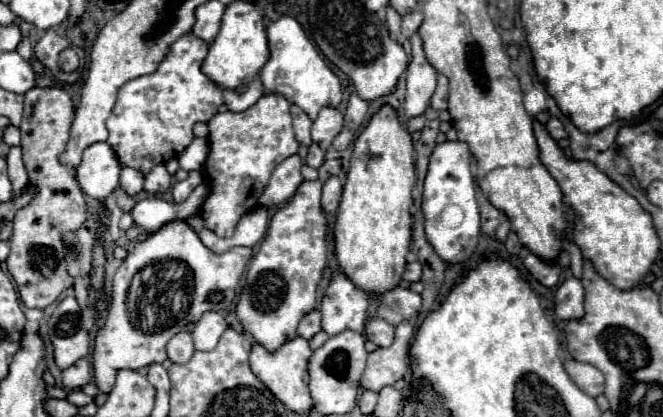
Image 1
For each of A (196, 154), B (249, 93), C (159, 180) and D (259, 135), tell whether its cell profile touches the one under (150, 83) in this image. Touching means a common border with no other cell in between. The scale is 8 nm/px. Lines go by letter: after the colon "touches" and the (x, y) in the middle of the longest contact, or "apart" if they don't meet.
A: touches (186, 147)
B: touches (222, 95)
C: touches (153, 167)
D: touches (212, 117)

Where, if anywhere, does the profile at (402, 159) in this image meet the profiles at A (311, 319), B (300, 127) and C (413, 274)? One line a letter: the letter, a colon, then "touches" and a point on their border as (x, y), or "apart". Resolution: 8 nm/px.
A: apart
B: apart
C: touches (404, 270)

